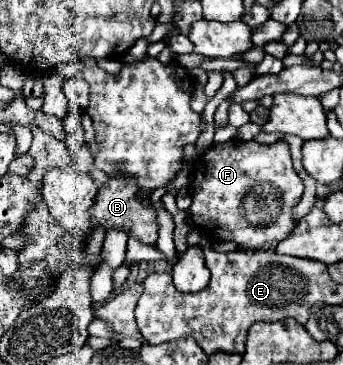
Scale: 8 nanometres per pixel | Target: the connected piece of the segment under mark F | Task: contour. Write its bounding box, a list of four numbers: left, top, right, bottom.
[190,140,304,250]

